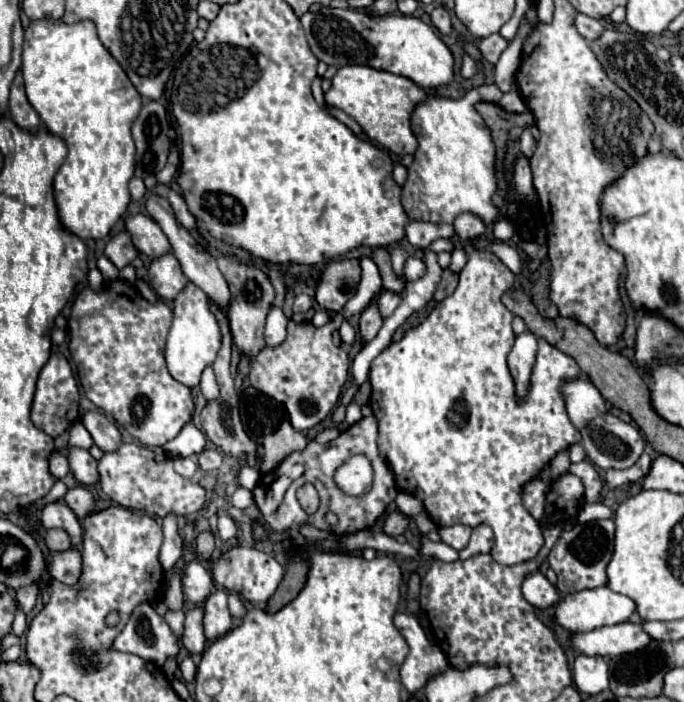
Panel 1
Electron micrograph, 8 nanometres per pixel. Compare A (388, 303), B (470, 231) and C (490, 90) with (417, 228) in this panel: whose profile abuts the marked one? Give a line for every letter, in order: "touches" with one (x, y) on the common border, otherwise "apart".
A: apart
B: touches (453, 229)
C: touches (431, 222)

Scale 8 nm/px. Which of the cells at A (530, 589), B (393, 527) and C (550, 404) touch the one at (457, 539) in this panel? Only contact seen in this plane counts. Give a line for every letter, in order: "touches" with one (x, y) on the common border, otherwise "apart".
A: apart
B: apart
C: touches (459, 523)

